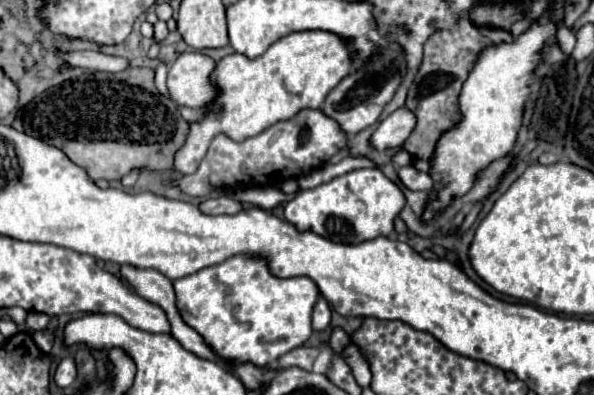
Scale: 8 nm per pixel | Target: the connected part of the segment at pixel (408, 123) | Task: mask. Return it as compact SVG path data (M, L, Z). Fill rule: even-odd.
M399 107L379 123L371 141L377 147L377 151L383 151L387 147L403 145L405 139L411 135L415 123L417 123L417 119L413 117L413 111L405 109L405 107Z

